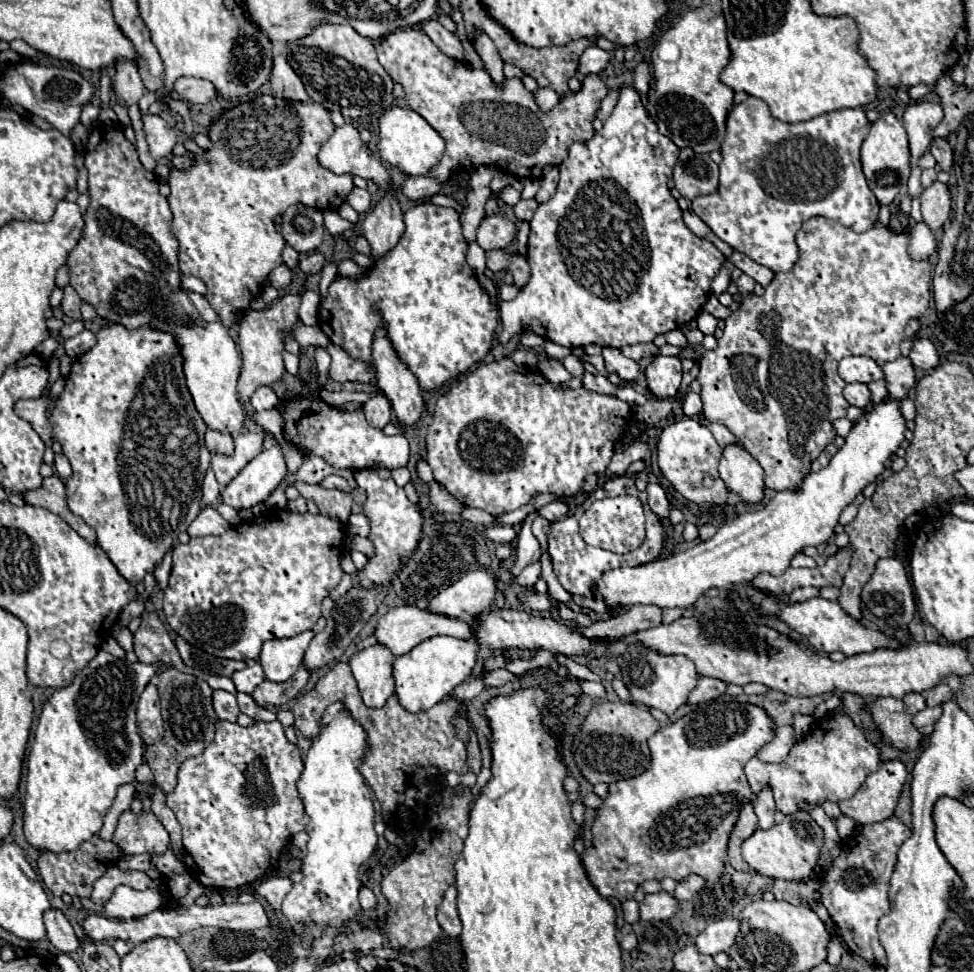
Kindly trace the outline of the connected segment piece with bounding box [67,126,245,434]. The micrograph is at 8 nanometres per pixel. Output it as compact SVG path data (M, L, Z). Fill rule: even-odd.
M99 126L91 132L89 136L89 142L87 142L87 152L85 152L85 166L89 170L89 196L91 196L91 204L85 212L85 232L83 232L83 238L79 240L79 244L71 250L69 258L67 258L67 268L69 268L69 284L75 288L75 292L79 294L79 298L83 302L89 302L97 316L103 318L103 320L109 320L109 322L115 322L115 324L121 324L125 326L127 330L137 330L137 328L143 328L143 326L149 326L157 332L169 332L175 336L175 342L181 350L181 356L183 356L183 374L185 374L185 384L187 384L187 390L195 402L195 408L197 412L201 414L203 422L207 424L207 428L213 428L213 430L219 430L219 432L225 432L225 434L237 434L241 428L243 428L243 422L245 422L245 410L241 408L241 404L237 402L235 398L235 390L237 390L237 378L239 378L239 370L241 370L241 356L237 352L237 346L233 342L233 338L229 336L227 328L221 324L221 318L219 314L211 308L209 300L197 292L185 292L181 290L181 270L179 270L179 242L177 238L173 236L171 232L171 222L173 222L173 214L171 214L171 208L169 208L169 202L167 198L163 198L159 194L159 182L155 178L153 172L145 170L141 164L139 164L139 156L135 152L135 148L131 146L131 142L125 140L123 136L123 130L117 128L117 126Z

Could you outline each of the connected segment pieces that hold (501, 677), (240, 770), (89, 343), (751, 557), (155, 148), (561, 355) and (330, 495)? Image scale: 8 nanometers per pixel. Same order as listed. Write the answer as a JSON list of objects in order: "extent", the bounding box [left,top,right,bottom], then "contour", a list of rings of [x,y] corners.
[{"extent":[483,669,523,688],"contour":[[[499,669],[488,674],[484,680],[483,684],[485,684],[485,688],[493,688],[493,686],[505,686],[505,684],[509,684],[509,682],[515,682],[515,680],[519,680],[519,678],[523,678],[523,676],[515,676],[515,674],[510,673],[506,669]]]},{"extent":[167,722,305,888],"contour":[[[217,722],[213,742],[195,758],[179,766],[177,786],[167,796],[167,806],[175,812],[183,830],[183,850],[187,872],[203,886],[239,888],[261,878],[279,858],[289,838],[305,828],[305,810],[297,792],[297,780],[303,772],[299,748],[289,744],[283,726],[275,722],[255,722],[249,728]]]},{"extent":[63,330,97,358],"contour":[[[83,330],[83,332],[79,332],[77,336],[65,340],[65,344],[63,344],[63,346],[65,346],[65,354],[71,356],[71,358],[77,358],[77,356],[85,354],[87,350],[91,350],[95,342],[97,342],[97,340],[95,340],[95,334],[89,332],[89,330]]]},{"extent":[597,402,905,608],"contour":[[[883,402],[873,408],[871,414],[865,414],[849,432],[845,438],[843,448],[833,456],[827,468],[821,468],[819,472],[811,472],[801,488],[797,492],[777,492],[775,498],[771,498],[763,508],[745,512],[741,516],[735,516],[733,520],[727,520],[719,526],[717,534],[707,540],[699,542],[689,550],[677,552],[665,560],[655,560],[649,564],[641,564],[635,568],[617,568],[611,572],[605,572],[597,584],[597,592],[603,596],[603,600],[609,606],[633,606],[633,604],[653,604],[659,608],[665,608],[665,602],[669,602],[673,608],[693,608],[693,602],[711,586],[733,586],[753,580],[755,576],[767,572],[771,576],[781,576],[787,568],[791,558],[805,546],[819,546],[827,542],[833,536],[833,528],[837,526],[837,520],[841,512],[855,500],[855,496],[869,484],[875,482],[875,478],[883,472],[885,460],[899,448],[905,430],[905,420],[899,412],[899,402]]]},{"extent":[143,114,177,160],"contour":[[[143,114],[143,132],[145,132],[145,140],[149,144],[149,152],[155,160],[161,160],[165,156],[171,154],[177,136],[175,130],[161,118],[161,116],[153,116],[153,114]]]},{"extent":[543,340,571,362],"contour":[[[545,340],[543,348],[545,348],[547,356],[553,358],[553,360],[557,360],[557,362],[563,362],[571,354],[571,348],[565,348],[565,346],[561,346],[557,342],[551,342],[551,340]]]},{"extent":[295,484,351,524],"contour":[[[297,484],[295,486],[299,494],[305,500],[313,500],[319,508],[321,516],[329,516],[333,520],[339,520],[347,524],[347,518],[351,514],[351,496],[341,490],[327,490],[323,486],[311,486],[311,484]]]}]

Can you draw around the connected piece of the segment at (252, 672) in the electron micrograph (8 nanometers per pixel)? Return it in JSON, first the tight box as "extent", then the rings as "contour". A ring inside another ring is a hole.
{"extent":[231,662,265,694],"contour":[[[259,662],[253,666],[253,668],[245,668],[241,672],[235,672],[231,676],[231,680],[235,682],[235,688],[237,692],[243,692],[243,694],[251,694],[263,680],[265,680],[265,674],[263,674],[263,668],[259,666]]]}

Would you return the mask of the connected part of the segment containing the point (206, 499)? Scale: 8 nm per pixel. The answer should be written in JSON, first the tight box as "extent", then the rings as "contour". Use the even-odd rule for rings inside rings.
{"extent":[203,470,221,506],"contour":[[[207,470],[203,480],[203,506],[215,506],[219,502],[219,492],[221,492],[221,486],[215,480],[213,470]]]}

